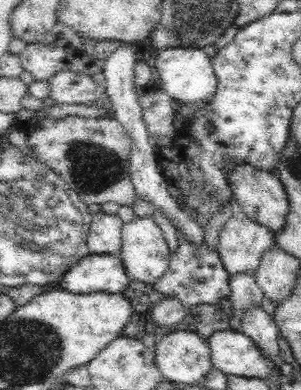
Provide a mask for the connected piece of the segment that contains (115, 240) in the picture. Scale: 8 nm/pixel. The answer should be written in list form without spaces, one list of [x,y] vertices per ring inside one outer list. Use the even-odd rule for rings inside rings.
[[[101,211],[92,216],[85,232],[89,253],[117,255],[122,242],[122,225],[115,214],[108,215]]]

